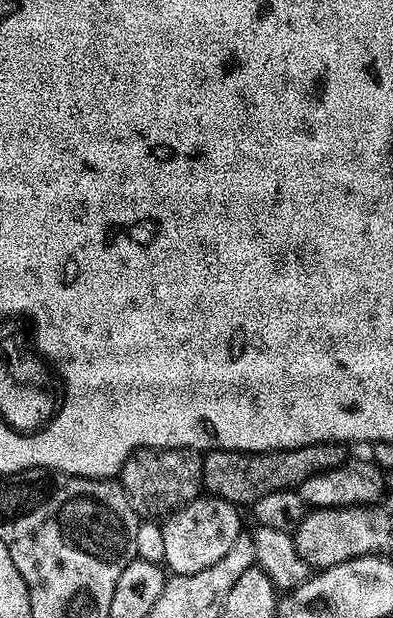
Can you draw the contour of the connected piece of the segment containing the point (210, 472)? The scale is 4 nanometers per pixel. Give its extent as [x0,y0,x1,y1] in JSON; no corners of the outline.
[201,441,346,507]

